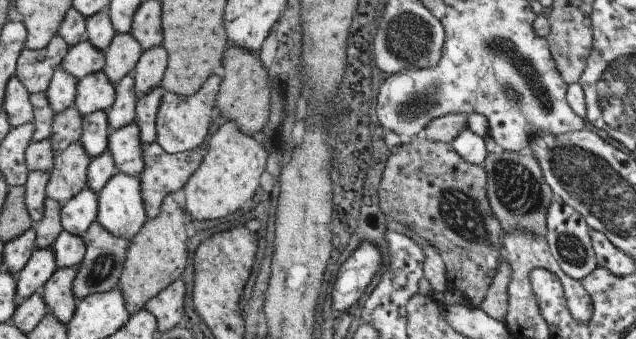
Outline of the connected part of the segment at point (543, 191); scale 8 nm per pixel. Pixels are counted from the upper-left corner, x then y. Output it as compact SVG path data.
M498 149L498 152L486 154L482 166L487 176L485 194L488 204L503 234L510 230L520 230L532 232L534 236L544 236L546 212L552 200L552 193L532 155L527 151L516 153Z

